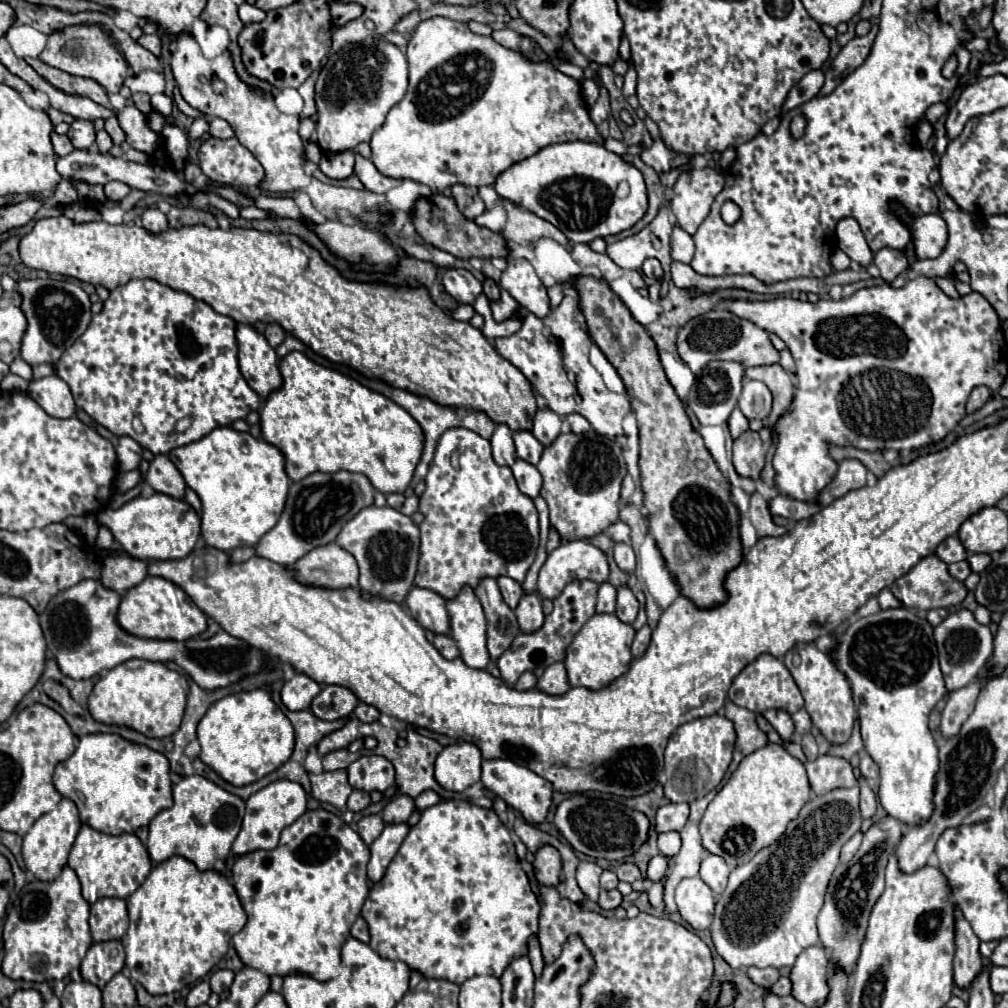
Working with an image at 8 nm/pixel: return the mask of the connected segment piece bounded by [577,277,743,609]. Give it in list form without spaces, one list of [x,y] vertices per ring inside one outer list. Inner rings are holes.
[[[579,277],[577,291],[589,335],[621,375],[639,423],[639,471],[649,535],[655,539],[681,595],[699,609],[719,607],[727,601],[725,577],[743,557],[739,509],[731,501],[731,485],[717,469],[703,437],[693,429],[683,401],[661,367],[657,345],[645,327],[633,319],[605,281]],[[695,459],[705,459],[709,469],[697,471]]]

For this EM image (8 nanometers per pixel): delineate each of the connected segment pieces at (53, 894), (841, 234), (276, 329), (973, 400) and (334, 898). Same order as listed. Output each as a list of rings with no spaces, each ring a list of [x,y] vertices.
[[[63,867],[55,881],[29,881],[13,901],[3,927],[3,973],[11,979],[23,981],[59,981],[67,977],[71,969],[81,965],[81,959],[85,957],[91,943],[93,939],[89,933],[89,903],[81,895],[81,885],[75,871],[71,867]]]
[[[845,217],[837,223],[837,243],[855,263],[867,267],[873,263],[873,253],[859,229],[859,223],[853,217]]]
[[[269,323],[267,325],[267,329],[265,329],[265,337],[267,337],[267,341],[271,343],[271,347],[277,347],[283,339],[285,339],[285,331],[283,331],[283,327],[279,325],[279,323]]]
[[[981,385],[981,387],[975,387],[969,395],[969,401],[967,401],[967,413],[973,413],[977,411],[979,407],[983,407],[987,403],[987,399],[991,397],[991,389]]]
[[[315,809],[305,811],[293,825],[281,831],[279,845],[269,851],[251,851],[237,857],[233,865],[233,885],[249,917],[247,925],[233,935],[233,947],[247,967],[267,975],[303,973],[317,981],[329,981],[341,965],[341,947],[349,939],[351,923],[359,917],[369,893],[367,877],[369,847],[337,815]]]

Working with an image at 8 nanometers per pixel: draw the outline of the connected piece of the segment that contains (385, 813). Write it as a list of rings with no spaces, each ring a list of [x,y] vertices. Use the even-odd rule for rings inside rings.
[[[401,793],[383,807],[381,817],[383,817],[385,823],[405,823],[411,817],[413,811],[415,811],[413,799],[409,795]]]

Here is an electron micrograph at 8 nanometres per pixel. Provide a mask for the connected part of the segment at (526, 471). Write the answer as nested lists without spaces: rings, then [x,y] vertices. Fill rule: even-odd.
[[[515,459],[511,469],[513,469],[513,475],[517,479],[519,489],[529,497],[537,497],[541,491],[541,473],[537,471],[537,467],[523,461],[523,459]]]

